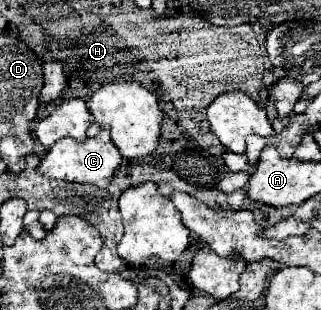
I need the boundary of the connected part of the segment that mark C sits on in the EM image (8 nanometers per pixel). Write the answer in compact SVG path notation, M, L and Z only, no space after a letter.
M102 127L96 137L88 137L86 141L76 141L72 137L56 141L46 155L40 159L38 173L50 179L62 179L62 181L76 181L76 183L94 183L100 189L108 187L110 177L120 167L122 155L116 151L116 145L110 139L108 127Z

